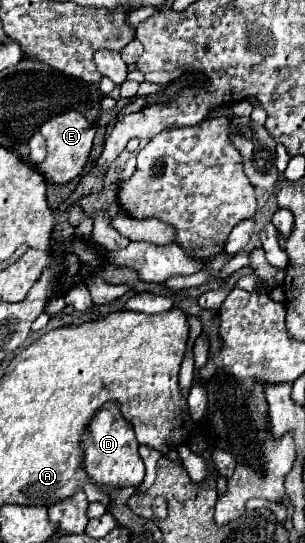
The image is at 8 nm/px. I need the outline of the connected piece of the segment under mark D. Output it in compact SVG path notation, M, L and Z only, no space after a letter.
M102 408L88 424L88 438L84 448L84 470L94 484L100 486L138 486L144 480L144 462L138 454L138 442L130 422L122 418L118 410Z

